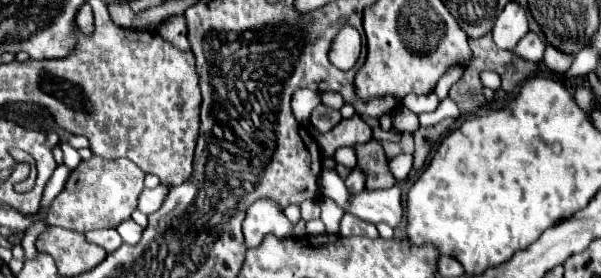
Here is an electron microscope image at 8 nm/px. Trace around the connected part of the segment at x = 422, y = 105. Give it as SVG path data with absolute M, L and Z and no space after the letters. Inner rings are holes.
M432 92L432 94L424 94L424 96L408 94L408 96L402 98L402 104L404 104L408 110L420 114L420 112L432 112L432 110L436 110L438 98L436 98L434 92Z

